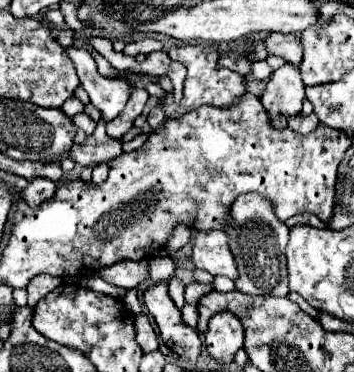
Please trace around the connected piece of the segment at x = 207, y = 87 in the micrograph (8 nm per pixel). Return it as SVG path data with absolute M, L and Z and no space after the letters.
M209 45L171 47L169 57L175 59L175 61L185 63L185 67L187 67L187 79L185 79L185 87L183 87L181 105L189 111L197 109L201 105L217 105L217 107L233 105L233 101L237 101L245 93L245 77L241 77L239 73L235 73L231 69L225 69L225 67L217 69L215 63L219 59L219 53Z

